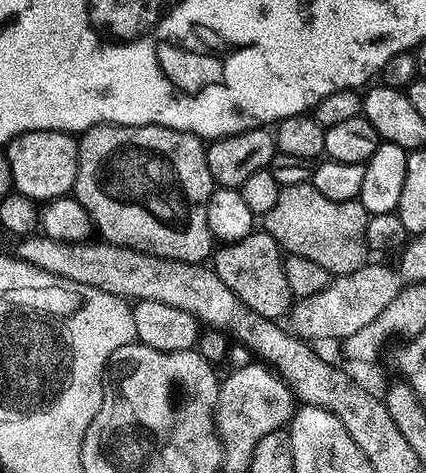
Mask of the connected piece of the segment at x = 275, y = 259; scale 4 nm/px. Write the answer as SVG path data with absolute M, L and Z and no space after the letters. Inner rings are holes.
M255 229L239 241L218 246L211 256L211 266L241 305L264 319L280 320L280 315L282 318L294 302L295 296L285 276L281 246L264 229Z

